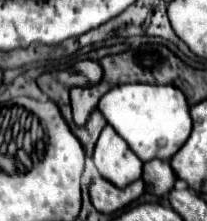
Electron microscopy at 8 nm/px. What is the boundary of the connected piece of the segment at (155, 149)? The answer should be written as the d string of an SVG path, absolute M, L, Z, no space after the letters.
M139 82L115 86L99 100L97 108L105 116L107 124L115 128L115 132L143 162L153 158L171 160L191 134L189 104L181 90L177 90L175 86Z

